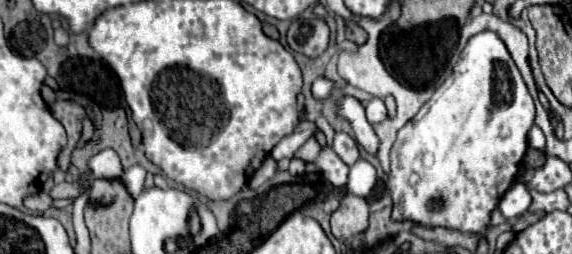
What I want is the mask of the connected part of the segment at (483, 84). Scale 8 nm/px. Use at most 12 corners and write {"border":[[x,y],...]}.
{"border":[[499,34],[399,130],[393,220],[481,232],[533,98]]}

